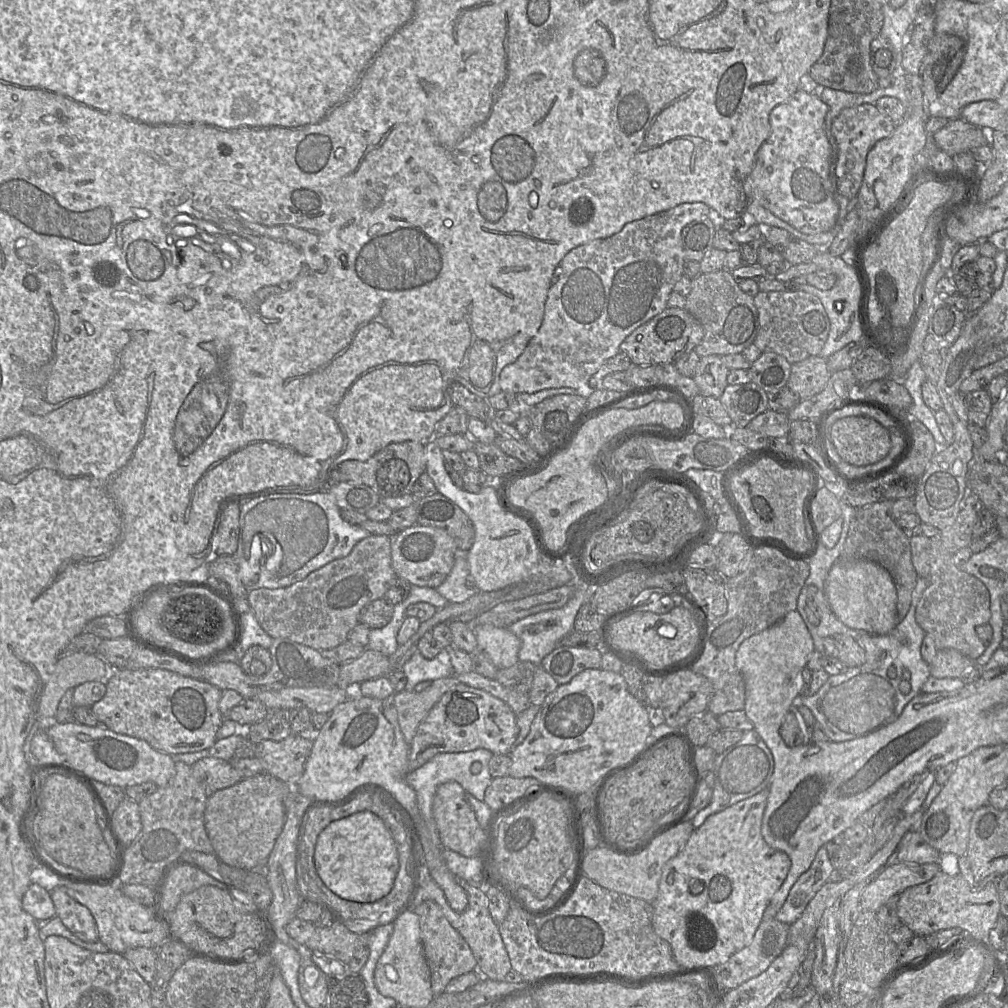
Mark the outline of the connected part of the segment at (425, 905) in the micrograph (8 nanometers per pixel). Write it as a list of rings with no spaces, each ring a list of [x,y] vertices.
[[[414,896],[404,909],[412,910],[419,917],[423,952],[430,970],[431,990],[434,996],[445,992],[445,987],[454,978],[475,971],[477,962],[461,934],[449,923],[441,908],[433,901],[425,901],[412,907]]]

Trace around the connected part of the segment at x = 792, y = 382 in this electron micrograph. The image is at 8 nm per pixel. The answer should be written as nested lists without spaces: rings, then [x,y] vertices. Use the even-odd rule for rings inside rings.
[[[817,355],[792,364],[787,387],[800,400],[810,399],[825,388],[831,376],[827,359]]]

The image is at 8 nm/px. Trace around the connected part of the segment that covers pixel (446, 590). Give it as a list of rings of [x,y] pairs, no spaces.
[[[457,554],[449,575],[435,588],[449,603],[462,603],[477,592],[470,583],[469,565],[464,554]]]

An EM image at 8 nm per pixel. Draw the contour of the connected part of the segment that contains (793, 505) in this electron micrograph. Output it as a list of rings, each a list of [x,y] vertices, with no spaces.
[[[763,458],[738,471],[732,477],[730,487],[754,536],[777,537],[793,549],[809,551],[811,543],[806,521],[806,504],[814,482],[814,475],[808,469],[784,467],[771,458]]]

